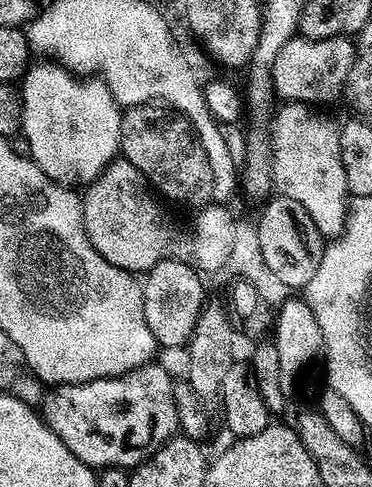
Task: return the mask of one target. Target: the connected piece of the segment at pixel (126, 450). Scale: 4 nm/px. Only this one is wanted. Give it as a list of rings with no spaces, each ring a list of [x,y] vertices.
[[[145,364],[117,378],[99,378],[52,386],[44,395],[42,417],[46,425],[93,468],[135,468],[145,462],[178,430],[174,408],[174,378],[164,366]]]

